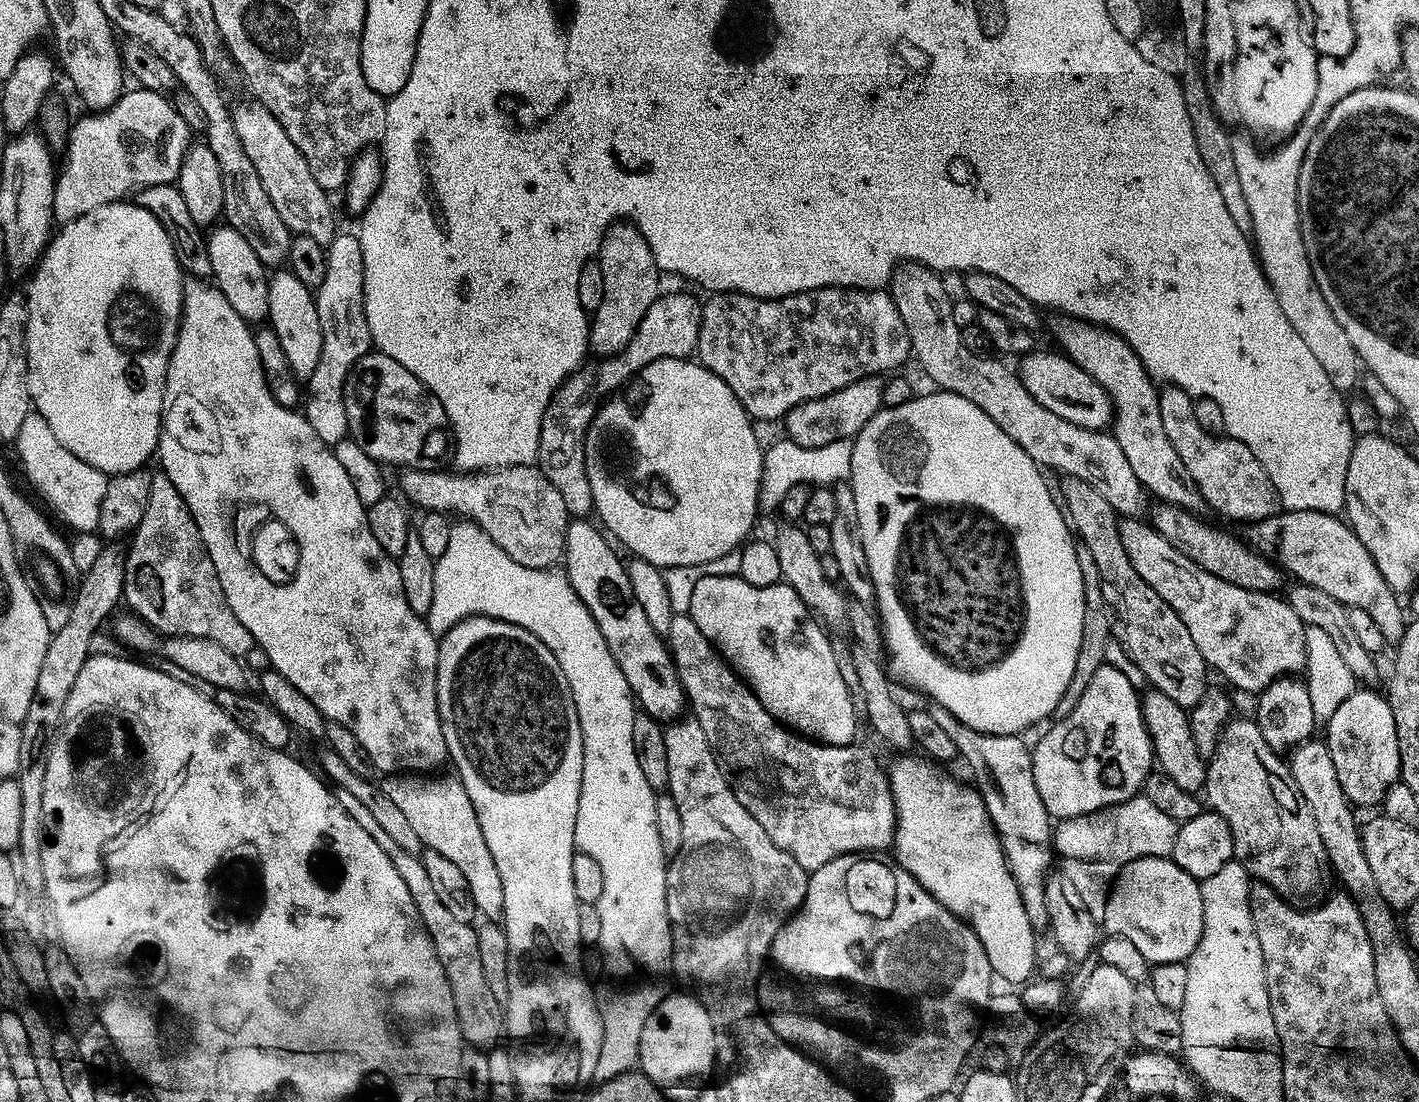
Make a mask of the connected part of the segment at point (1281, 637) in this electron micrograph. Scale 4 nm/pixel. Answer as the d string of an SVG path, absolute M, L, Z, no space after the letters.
M1138 518L1119 521L1126 558L1142 574L1154 594L1162 598L1186 622L1194 646L1209 669L1221 672L1230 683L1244 692L1259 694L1285 674L1300 674L1306 668L1305 624L1279 595L1251 592L1242 586L1214 578L1202 566L1190 562L1166 538L1158 535L1151 523Z

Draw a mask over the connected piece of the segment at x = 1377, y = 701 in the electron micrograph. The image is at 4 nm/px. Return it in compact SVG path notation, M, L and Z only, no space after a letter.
M1364 686L1352 692L1338 710L1326 722L1328 737L1326 743L1330 750L1330 758L1334 758L1334 770L1338 774L1338 782L1346 794L1349 804L1368 808L1371 804L1379 805L1383 801L1387 790L1392 784L1400 780L1400 747L1398 746L1398 734L1394 726L1394 714L1387 699L1380 696L1371 687Z

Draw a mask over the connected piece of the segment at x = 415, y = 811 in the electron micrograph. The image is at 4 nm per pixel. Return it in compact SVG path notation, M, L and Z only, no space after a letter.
M388 774L383 777L382 791L386 794L386 798L390 798L390 802L394 802L394 806L398 806L398 810L402 810L402 815L406 817L406 822L410 822L410 827L414 829L414 834L418 834L421 845L424 848L433 848L438 850L438 854L442 854L445 858L450 858L450 862L454 862L454 866L458 866L458 870L462 870L462 874L466 877L466 886L470 886L470 894L474 894L474 902L476 903L476 911L485 921L496 922L504 915L504 899L502 898L502 878L498 878L498 866L494 866L494 858L490 858L490 850L486 850L486 838L482 838L482 830L478 826L478 814L474 814L474 806L470 802L470 798L466 794L466 790L459 782L459 779L453 778L451 775L440 776L441 774Z

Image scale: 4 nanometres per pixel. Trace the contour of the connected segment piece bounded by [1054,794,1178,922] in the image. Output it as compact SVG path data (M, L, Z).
M1143 794L1131 796L1128 800L1122 801L1121 804L1115 804L1109 808L1103 808L1101 812L1092 812L1089 816L1075 816L1069 820L1061 820L1054 828L1054 852L1057 857L1064 859L1064 868L1062 868L1063 875L1067 876L1069 885L1074 893L1075 899L1078 901L1080 907L1089 912L1090 915L1096 919L1097 922L1103 921L1104 911L1106 910L1106 902L1108 901L1108 894L1110 891L1110 881L1115 877L1116 873L1129 864L1131 860L1137 860L1140 856L1167 856L1172 853L1174 846L1174 838L1176 837L1177 821L1166 818L1166 814L1162 814L1162 810L1158 810L1158 806L1154 806L1154 802L1150 802Z

